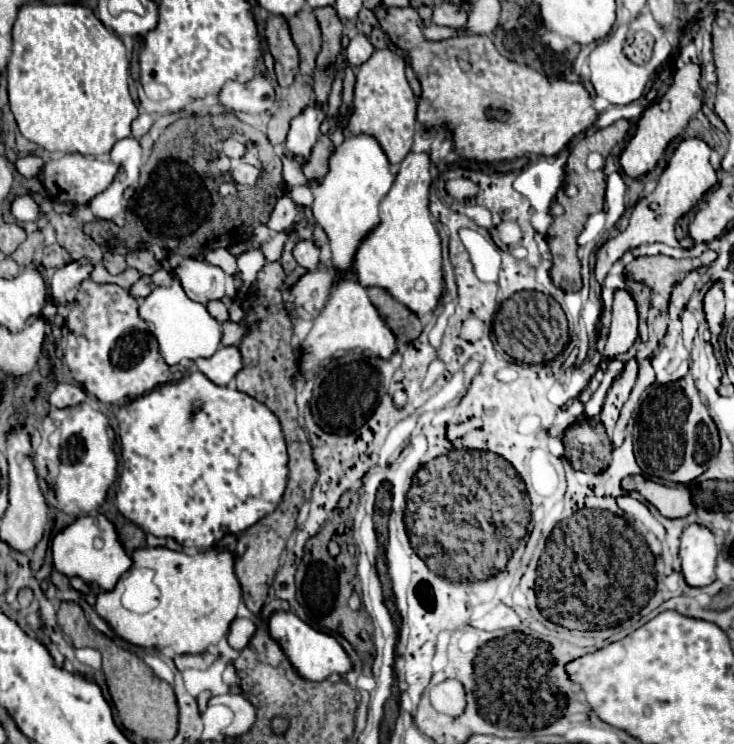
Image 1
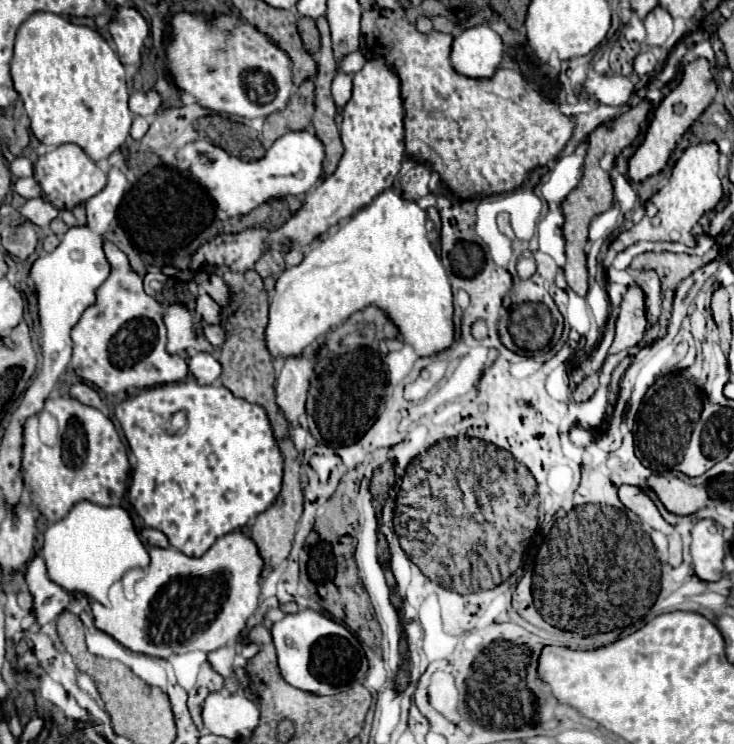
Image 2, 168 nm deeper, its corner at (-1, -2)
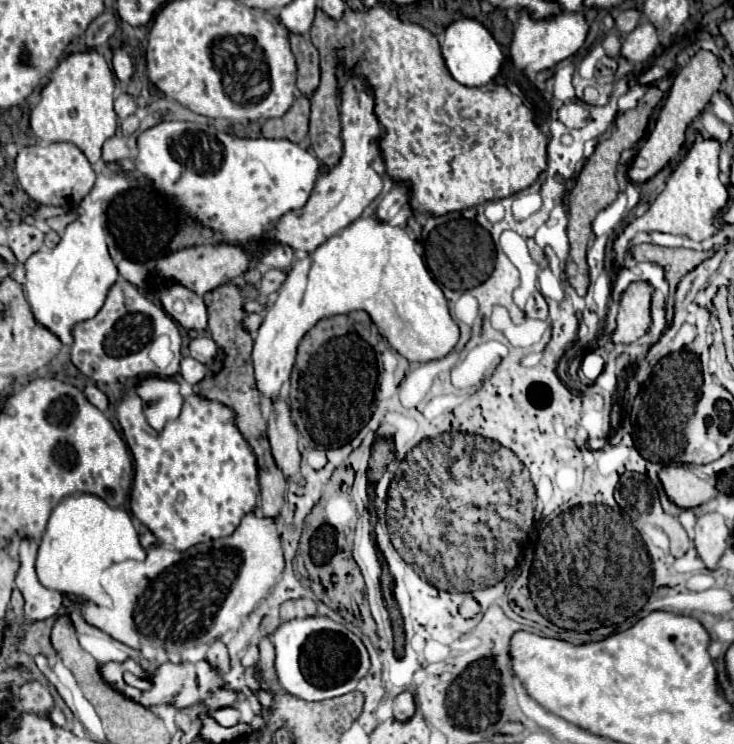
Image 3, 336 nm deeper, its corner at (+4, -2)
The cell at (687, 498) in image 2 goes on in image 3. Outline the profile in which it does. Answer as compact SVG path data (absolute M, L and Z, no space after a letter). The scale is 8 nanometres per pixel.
M668 465L660 471L660 481L668 497L684 509L698 507L714 497L714 489L692 473L686 465Z

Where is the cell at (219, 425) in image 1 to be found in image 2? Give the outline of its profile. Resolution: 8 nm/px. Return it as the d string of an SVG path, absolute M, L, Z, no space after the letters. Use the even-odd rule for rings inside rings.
M189 379L151 387L119 403L115 407L115 417L135 455L127 491L129 503L147 527L163 531L169 543L189 557L201 557L215 539L241 529L259 513L267 511L281 491L283 453L267 411L261 405L235 397L223 385L199 385L195 379ZM177 411L185 411L187 429L183 433L167 433L169 421Z

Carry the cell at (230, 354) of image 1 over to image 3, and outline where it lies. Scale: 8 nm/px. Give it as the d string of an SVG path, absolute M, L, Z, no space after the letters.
M184 357L184 359L180 361L180 375L184 377L186 383L196 385L198 381L204 379L204 375L206 375L206 367L204 367L200 361L192 359L192 357Z

